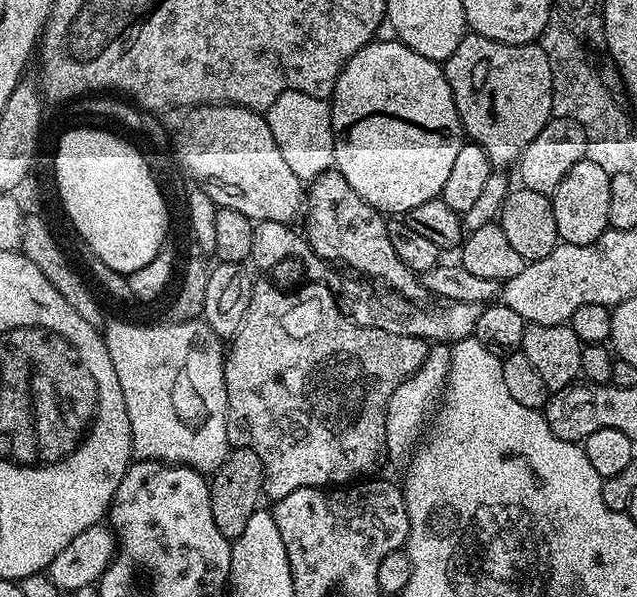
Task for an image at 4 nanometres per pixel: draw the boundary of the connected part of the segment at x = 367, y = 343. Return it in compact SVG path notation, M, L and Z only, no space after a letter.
M255 281L252 300L248 304L248 312L244 316L244 324L240 324L240 332L229 343L228 357L225 359L224 380L226 381L226 427L231 447L247 446L256 456L260 456L262 465L262 492L267 499L277 500L288 496L288 492L296 492L300 488L317 486L319 488L338 488L343 484L354 484L365 479L382 461L388 457L388 411L391 409L391 398L400 387L402 381L412 374L418 373L425 363L430 350L429 345L421 338L400 336L392 332L384 332L367 326L355 326L350 319L342 315L338 301L327 286L321 284L305 284L295 294L285 294L277 290L270 282Z

